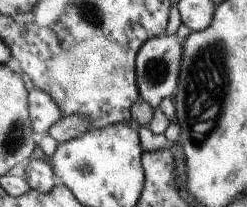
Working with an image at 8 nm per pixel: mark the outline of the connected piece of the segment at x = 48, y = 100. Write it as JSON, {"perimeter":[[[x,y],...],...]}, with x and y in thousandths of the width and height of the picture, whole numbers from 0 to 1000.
{"perimeter":[[[182,435],[117,440],[117,570],[150,647],[182,657],[198,618],[255,565],[255,541],[239,522],[247,512],[231,512],[231,493],[215,493],[215,473]]]}

